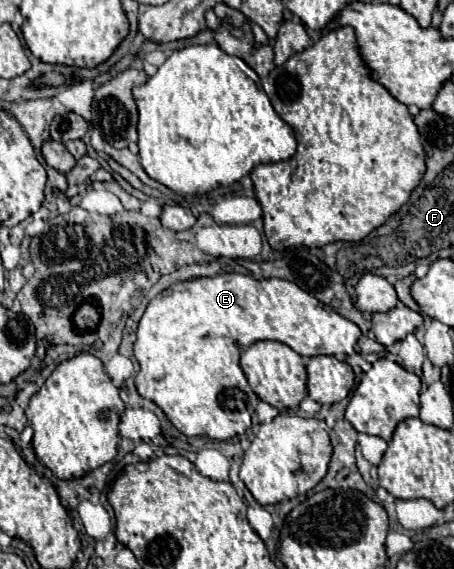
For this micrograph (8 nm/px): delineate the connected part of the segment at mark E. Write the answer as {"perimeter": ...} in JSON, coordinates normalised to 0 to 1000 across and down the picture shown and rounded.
{"perimeter":[[[489,480],[480,487],[401,494],[344,518],[304,568],[295,627],[308,638],[308,652],[300,659],[300,684],[308,698],[339,705],[396,761],[493,775],[533,764],[551,750],[551,733],[568,708],[524,638],[533,613],[559,599],[599,596],[630,603],[665,627],[731,624],[753,629],[782,617],[793,591],[789,571],[630,490],[568,494],[529,480]]]}

